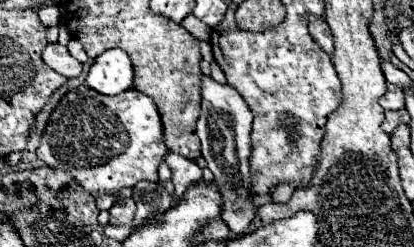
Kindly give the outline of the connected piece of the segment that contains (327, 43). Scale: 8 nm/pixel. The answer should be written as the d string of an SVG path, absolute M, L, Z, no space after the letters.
M307 17L307 25L309 25L309 33L311 33L313 41L317 41L317 45L321 45L321 49L325 49L325 53L333 55L333 37L331 37L329 25L317 17Z

